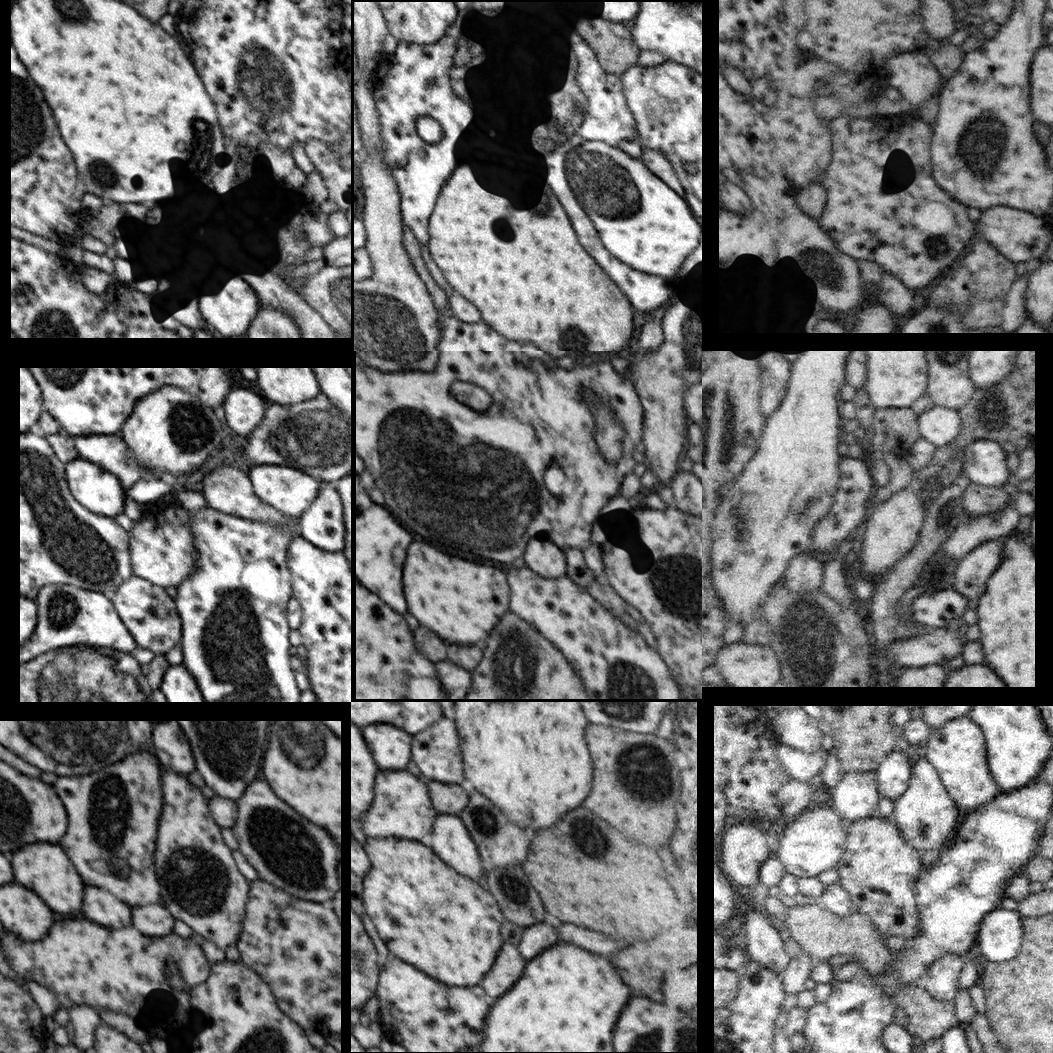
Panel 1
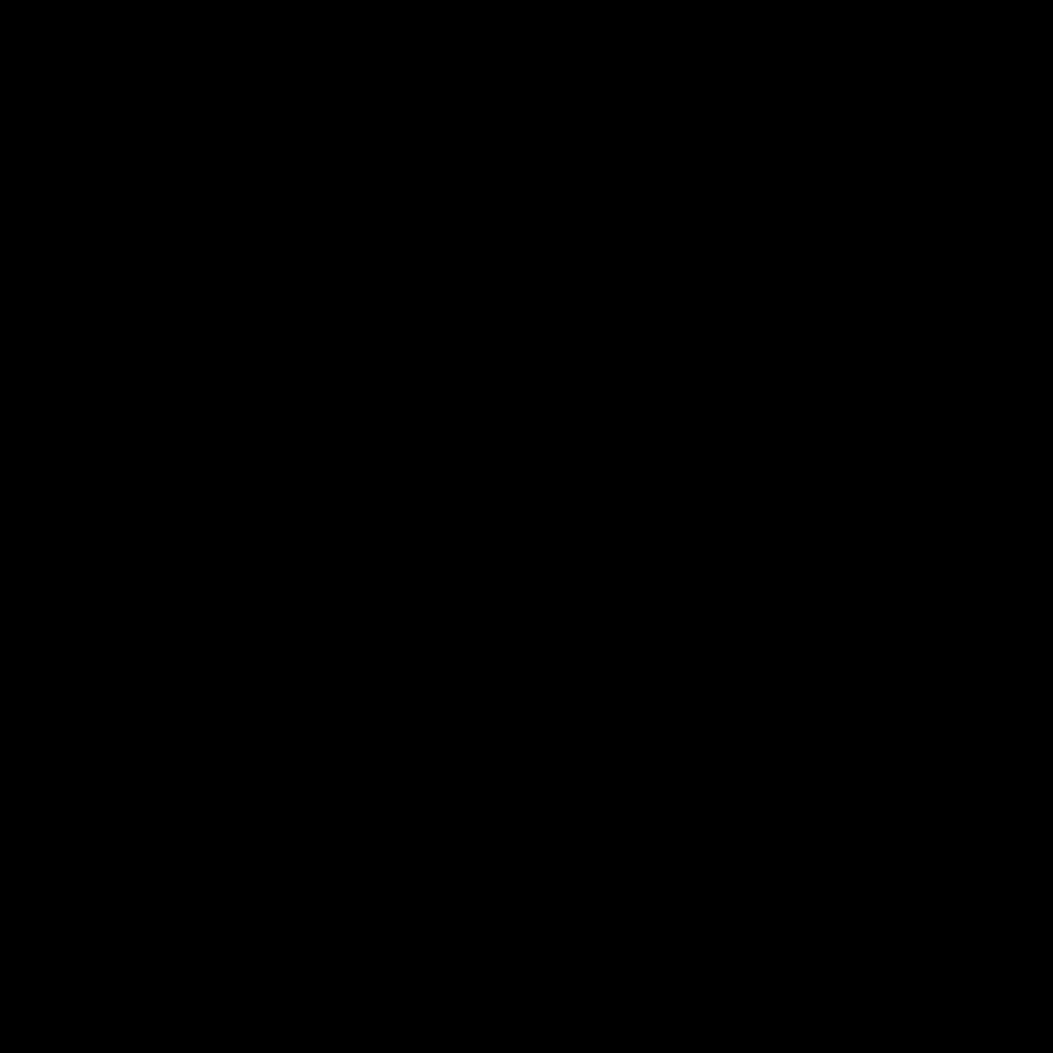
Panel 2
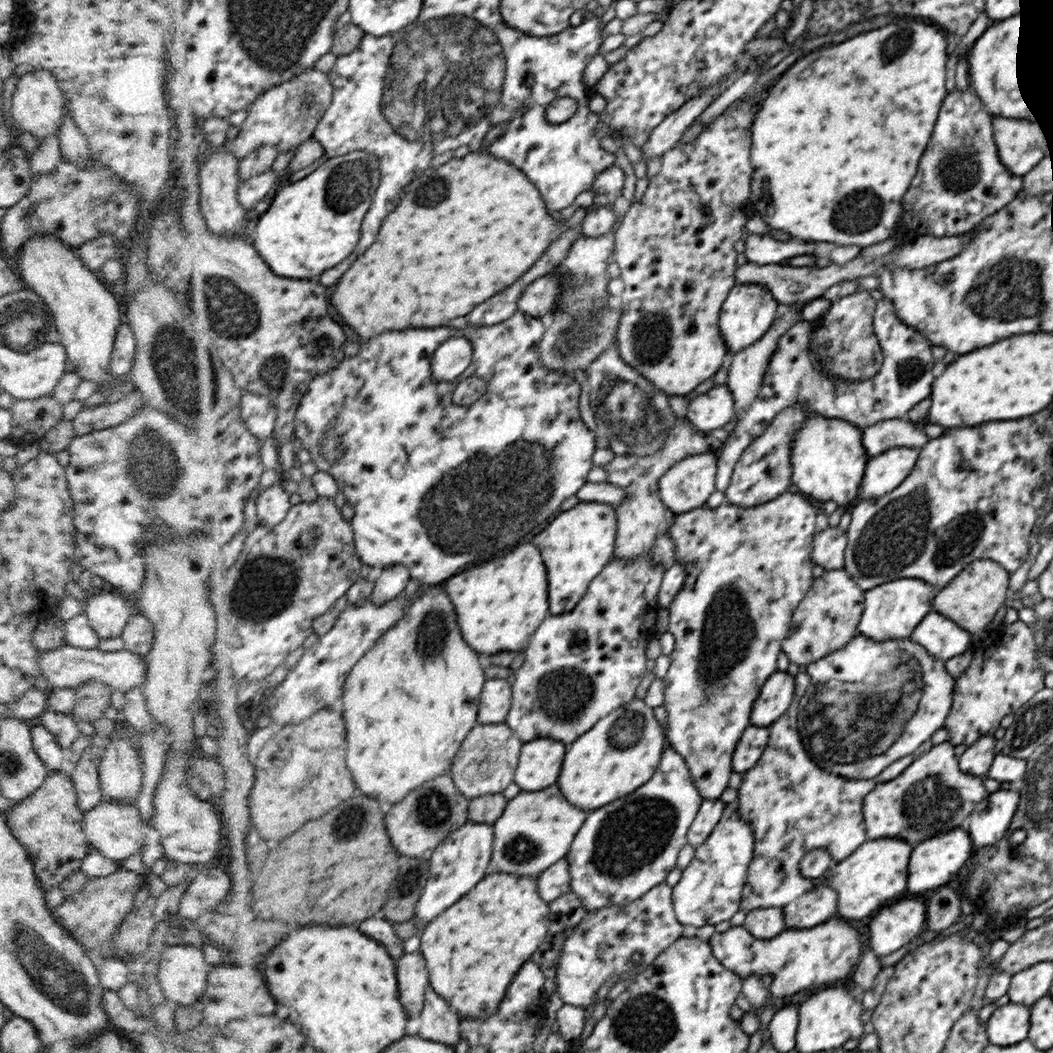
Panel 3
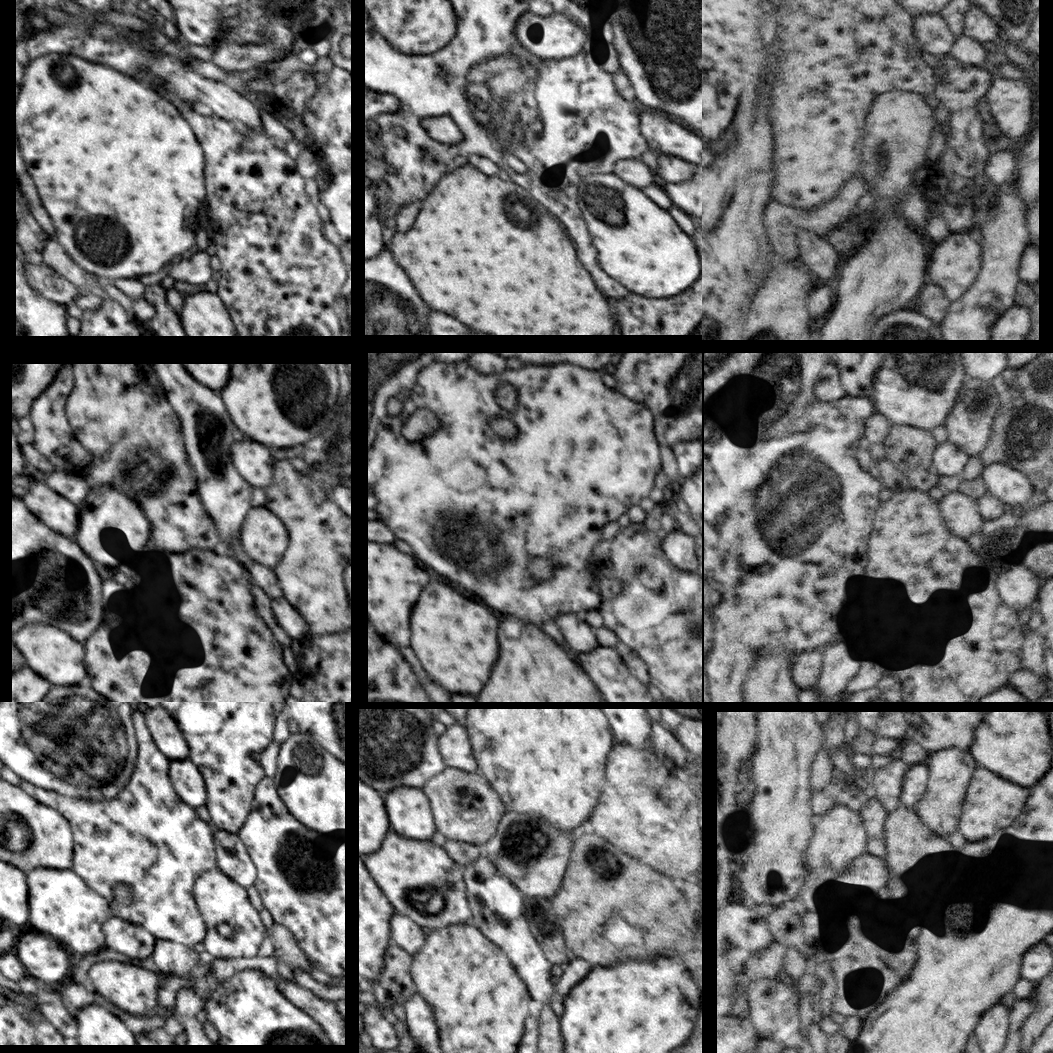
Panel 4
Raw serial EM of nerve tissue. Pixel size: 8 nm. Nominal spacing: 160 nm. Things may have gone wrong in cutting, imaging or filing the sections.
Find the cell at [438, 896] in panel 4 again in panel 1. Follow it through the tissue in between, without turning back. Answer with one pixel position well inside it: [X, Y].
[402, 809]

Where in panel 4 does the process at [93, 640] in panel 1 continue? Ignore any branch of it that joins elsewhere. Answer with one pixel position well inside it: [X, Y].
[51, 652]

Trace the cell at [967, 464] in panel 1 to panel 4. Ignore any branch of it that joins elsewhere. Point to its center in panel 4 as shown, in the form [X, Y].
[1007, 482]

